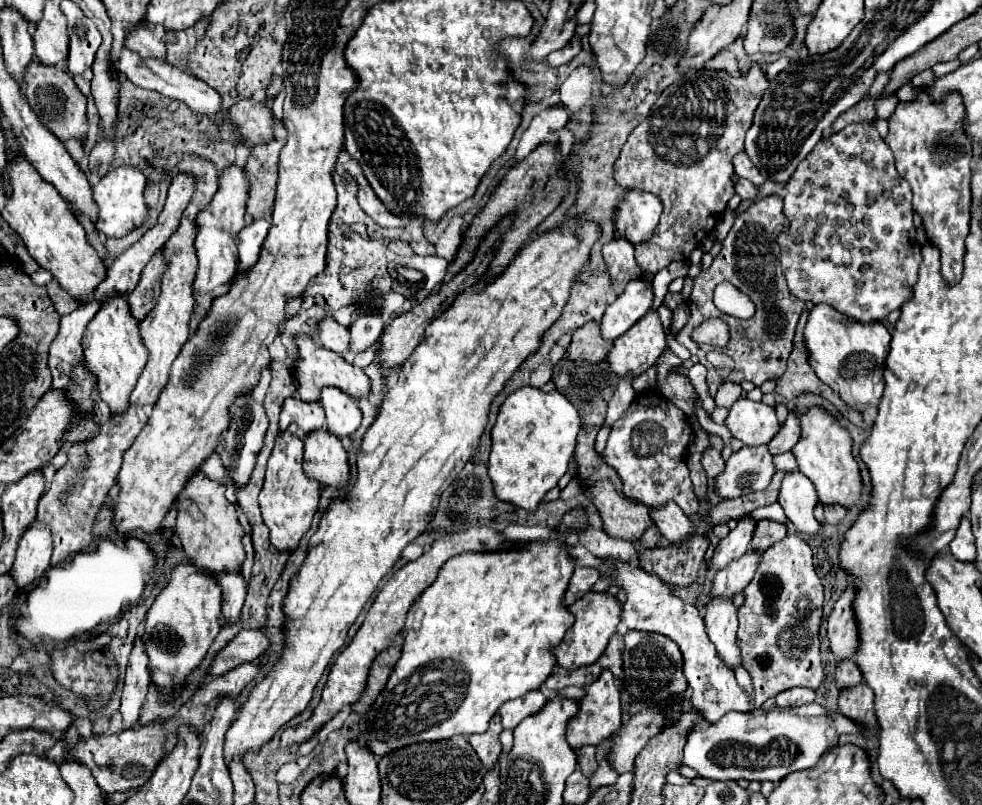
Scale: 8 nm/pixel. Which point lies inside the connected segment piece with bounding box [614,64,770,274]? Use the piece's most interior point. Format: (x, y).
(663, 155)

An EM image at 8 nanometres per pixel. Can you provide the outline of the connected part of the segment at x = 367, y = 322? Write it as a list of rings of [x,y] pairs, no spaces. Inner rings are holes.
[[[370,312],[370,314],[356,318],[356,322],[352,322],[352,326],[350,326],[352,352],[348,352],[348,354],[356,356],[356,354],[368,350],[382,334],[382,328],[384,328],[382,312]]]

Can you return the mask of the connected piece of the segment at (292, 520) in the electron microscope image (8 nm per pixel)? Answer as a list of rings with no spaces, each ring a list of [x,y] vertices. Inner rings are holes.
[[[290,424],[284,432],[276,436],[274,450],[268,458],[264,486],[260,490],[260,510],[264,524],[270,530],[270,542],[278,550],[296,550],[300,538],[308,532],[312,518],[320,504],[320,484],[306,476],[302,470],[302,448],[304,442],[298,438],[296,424]]]

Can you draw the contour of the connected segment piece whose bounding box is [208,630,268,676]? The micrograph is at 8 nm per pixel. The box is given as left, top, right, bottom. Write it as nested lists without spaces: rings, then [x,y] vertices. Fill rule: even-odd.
[[[248,630],[238,632],[214,658],[212,666],[208,668],[208,676],[222,676],[228,670],[252,662],[264,654],[268,648],[268,638],[262,630]]]

